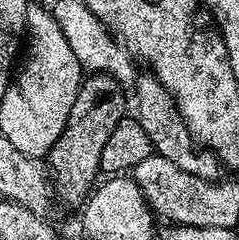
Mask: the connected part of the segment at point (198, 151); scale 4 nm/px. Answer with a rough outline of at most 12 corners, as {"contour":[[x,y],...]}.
{"contour":[[140,73],[133,117],[154,153],[212,180],[219,157],[193,140],[173,96]]}

